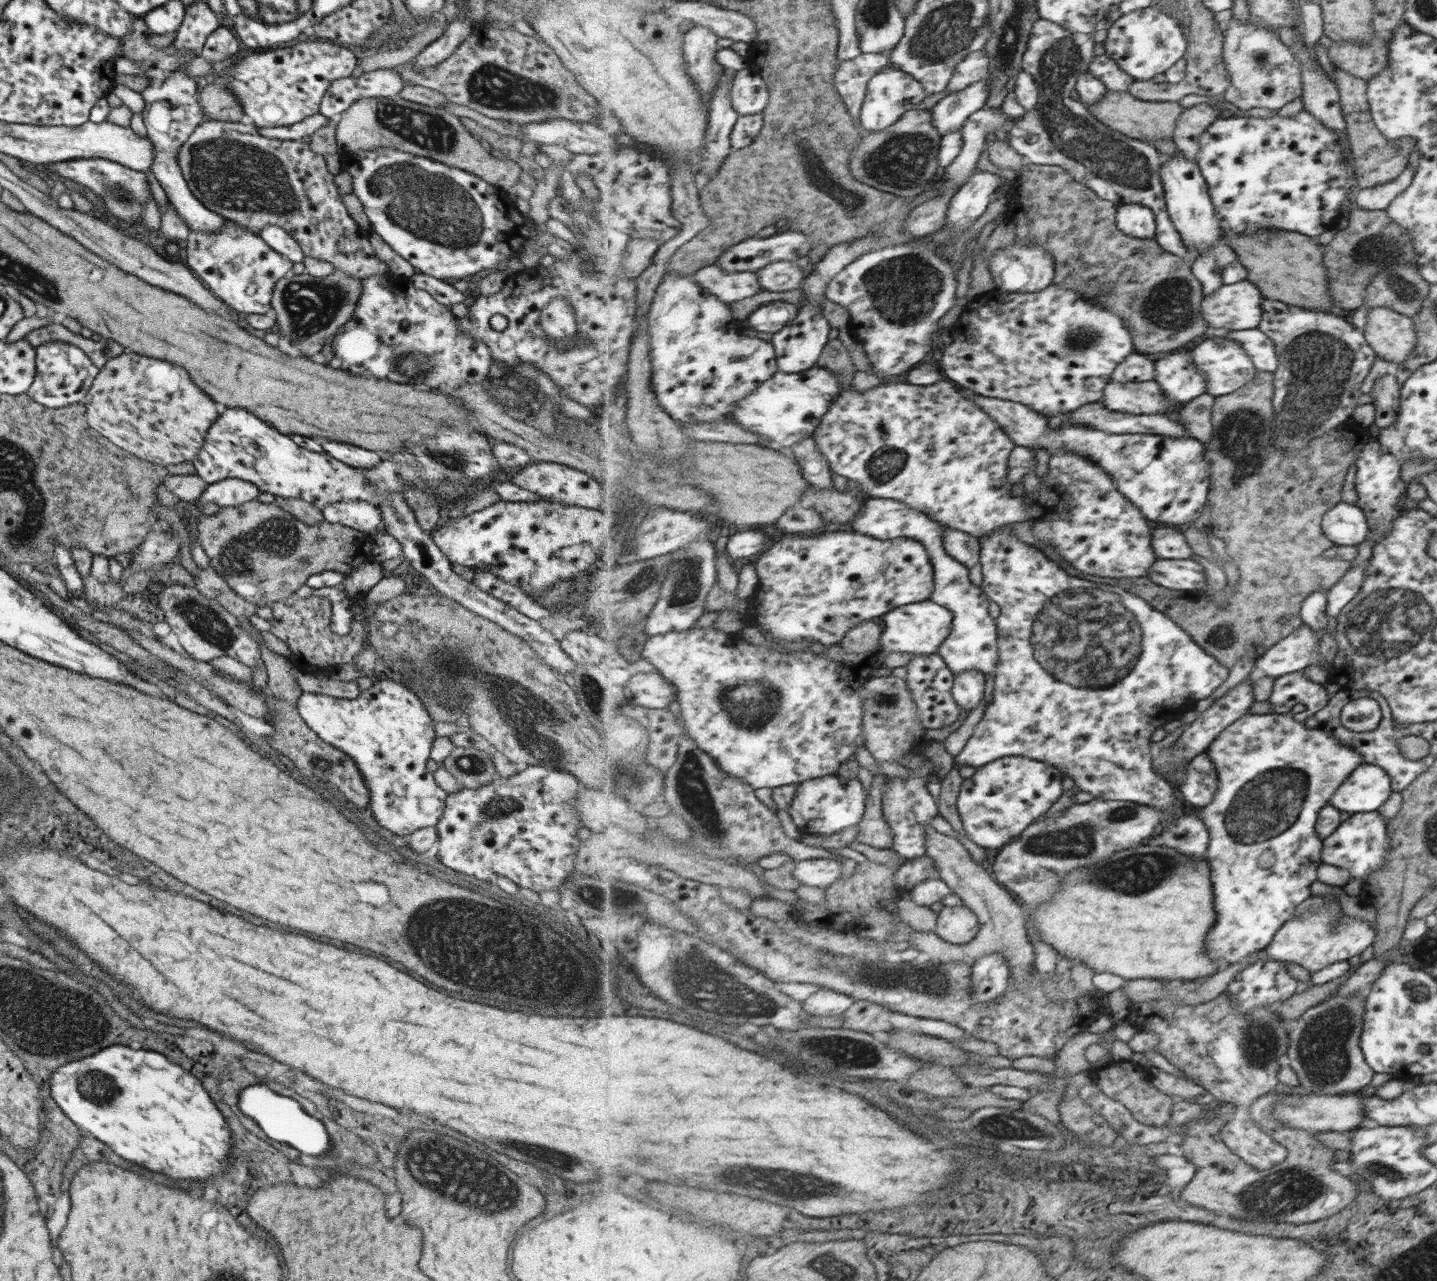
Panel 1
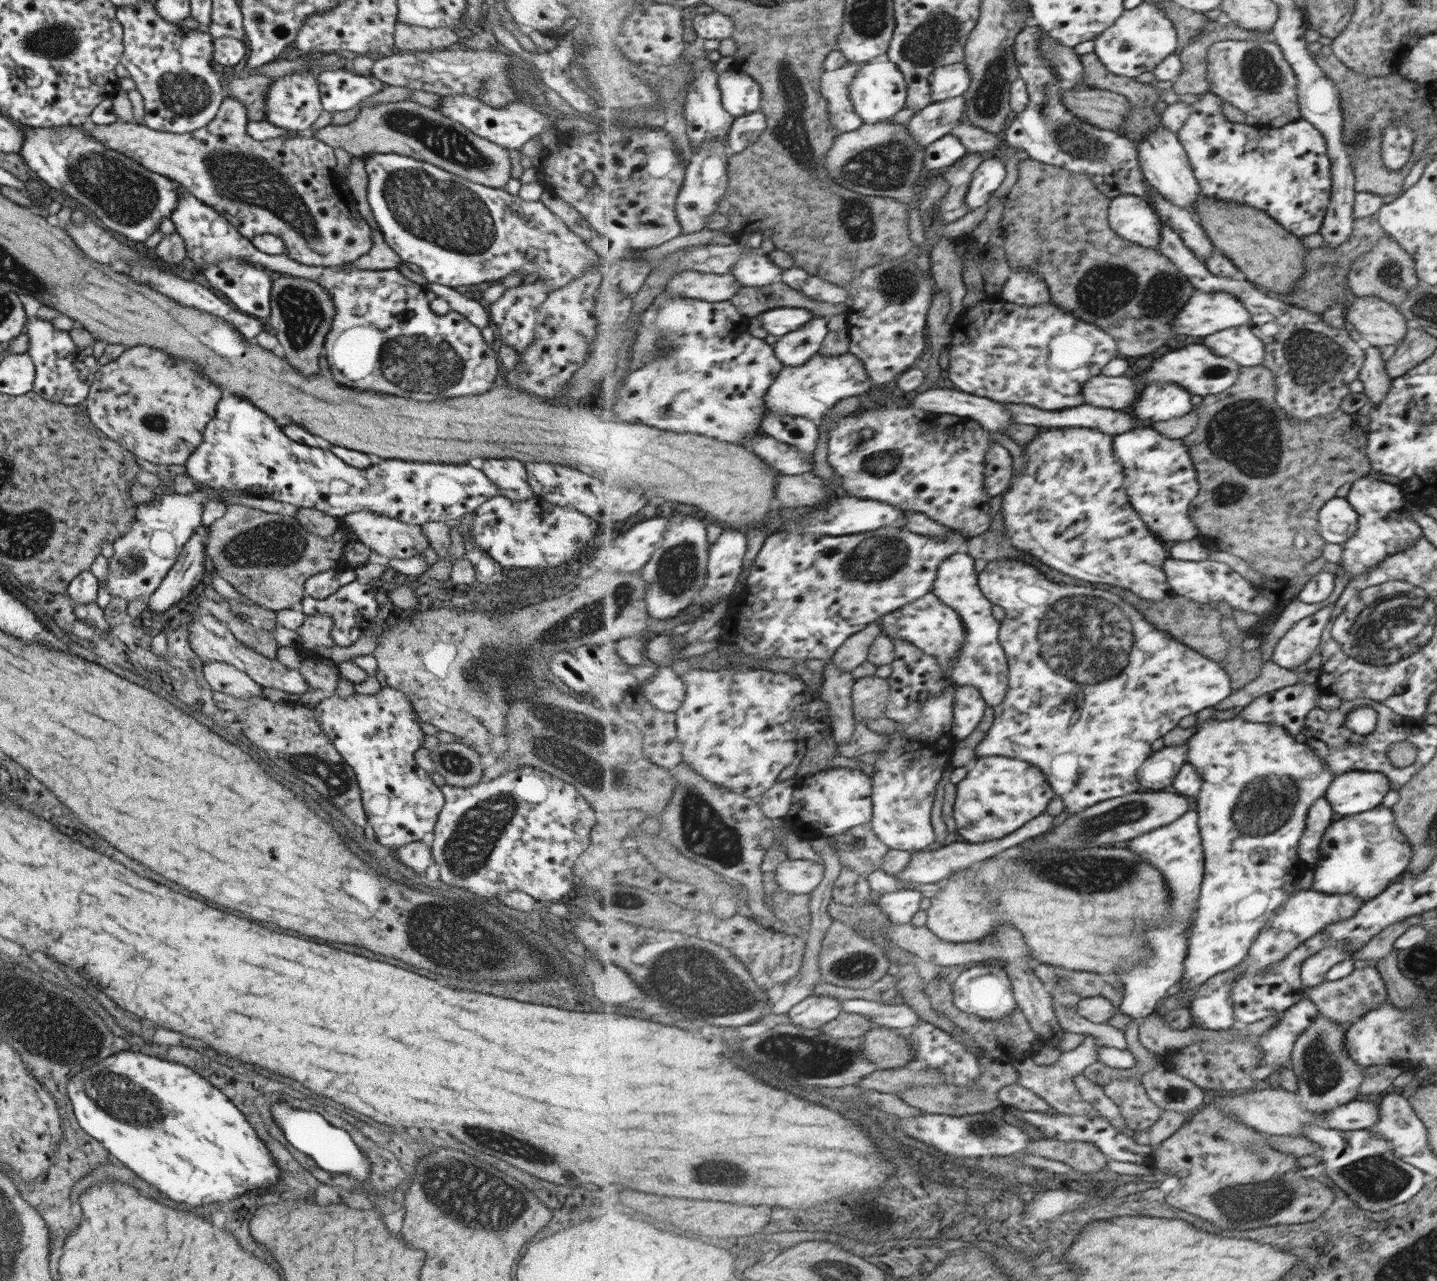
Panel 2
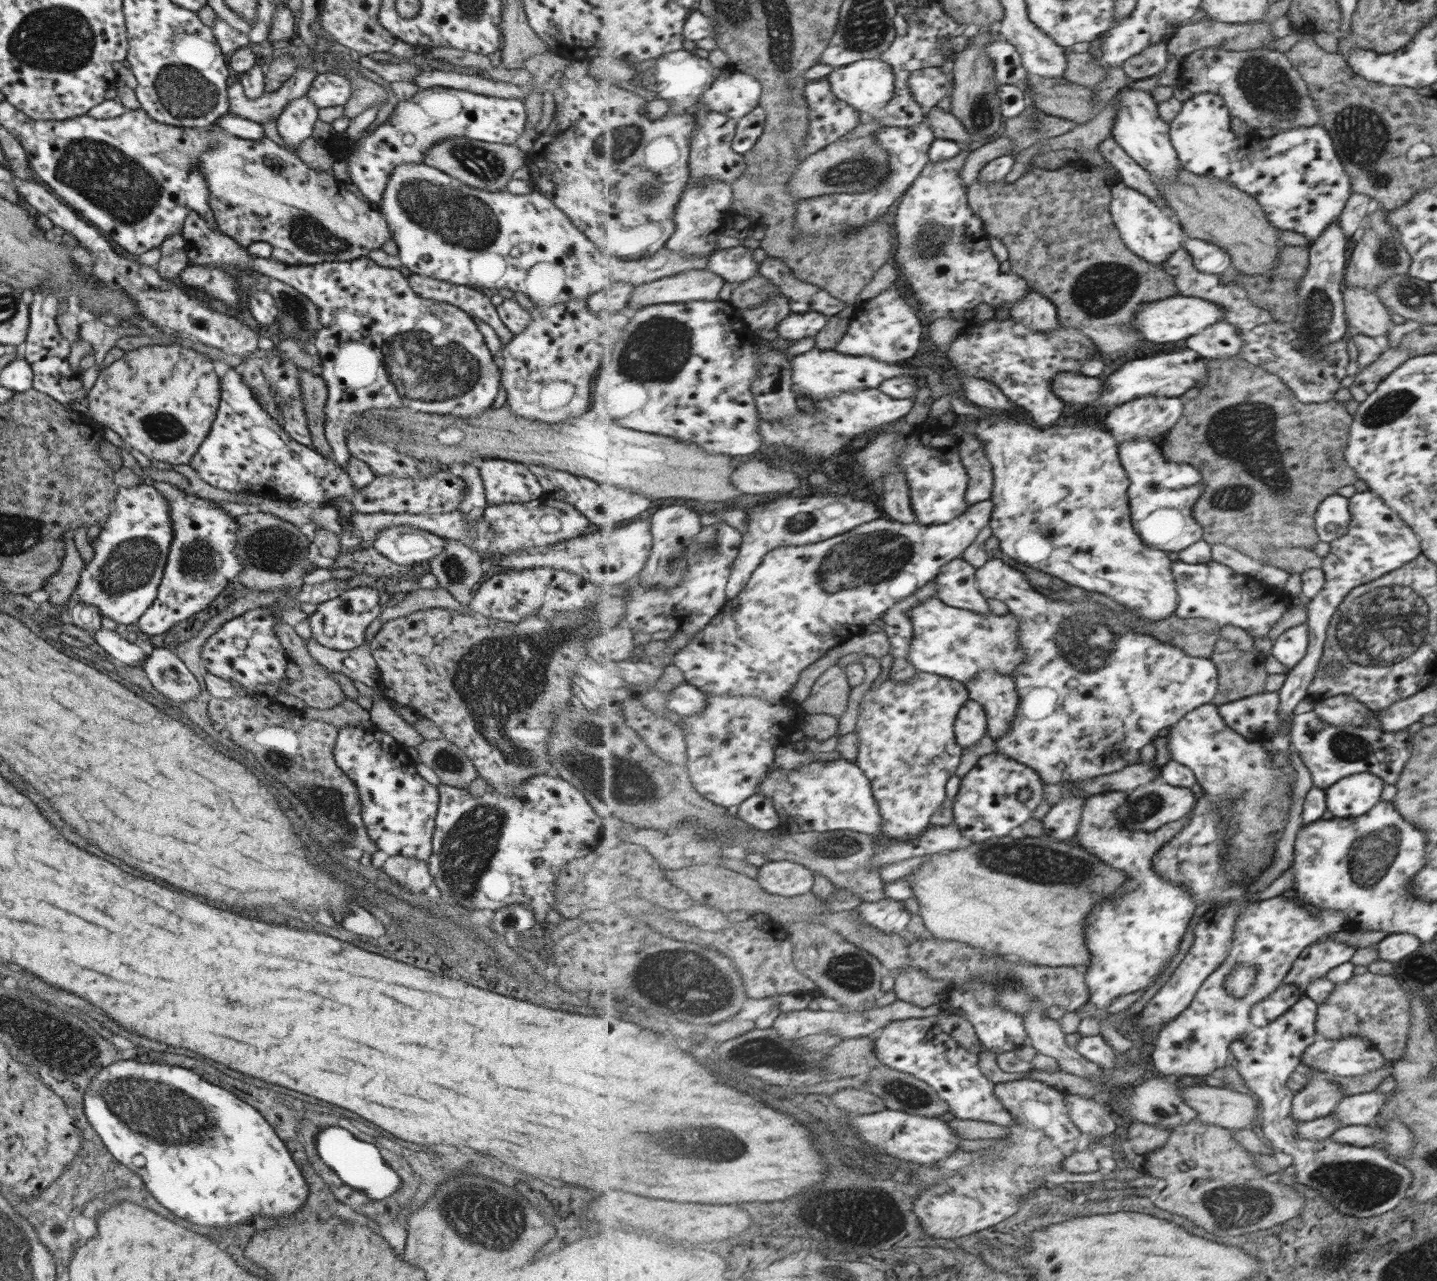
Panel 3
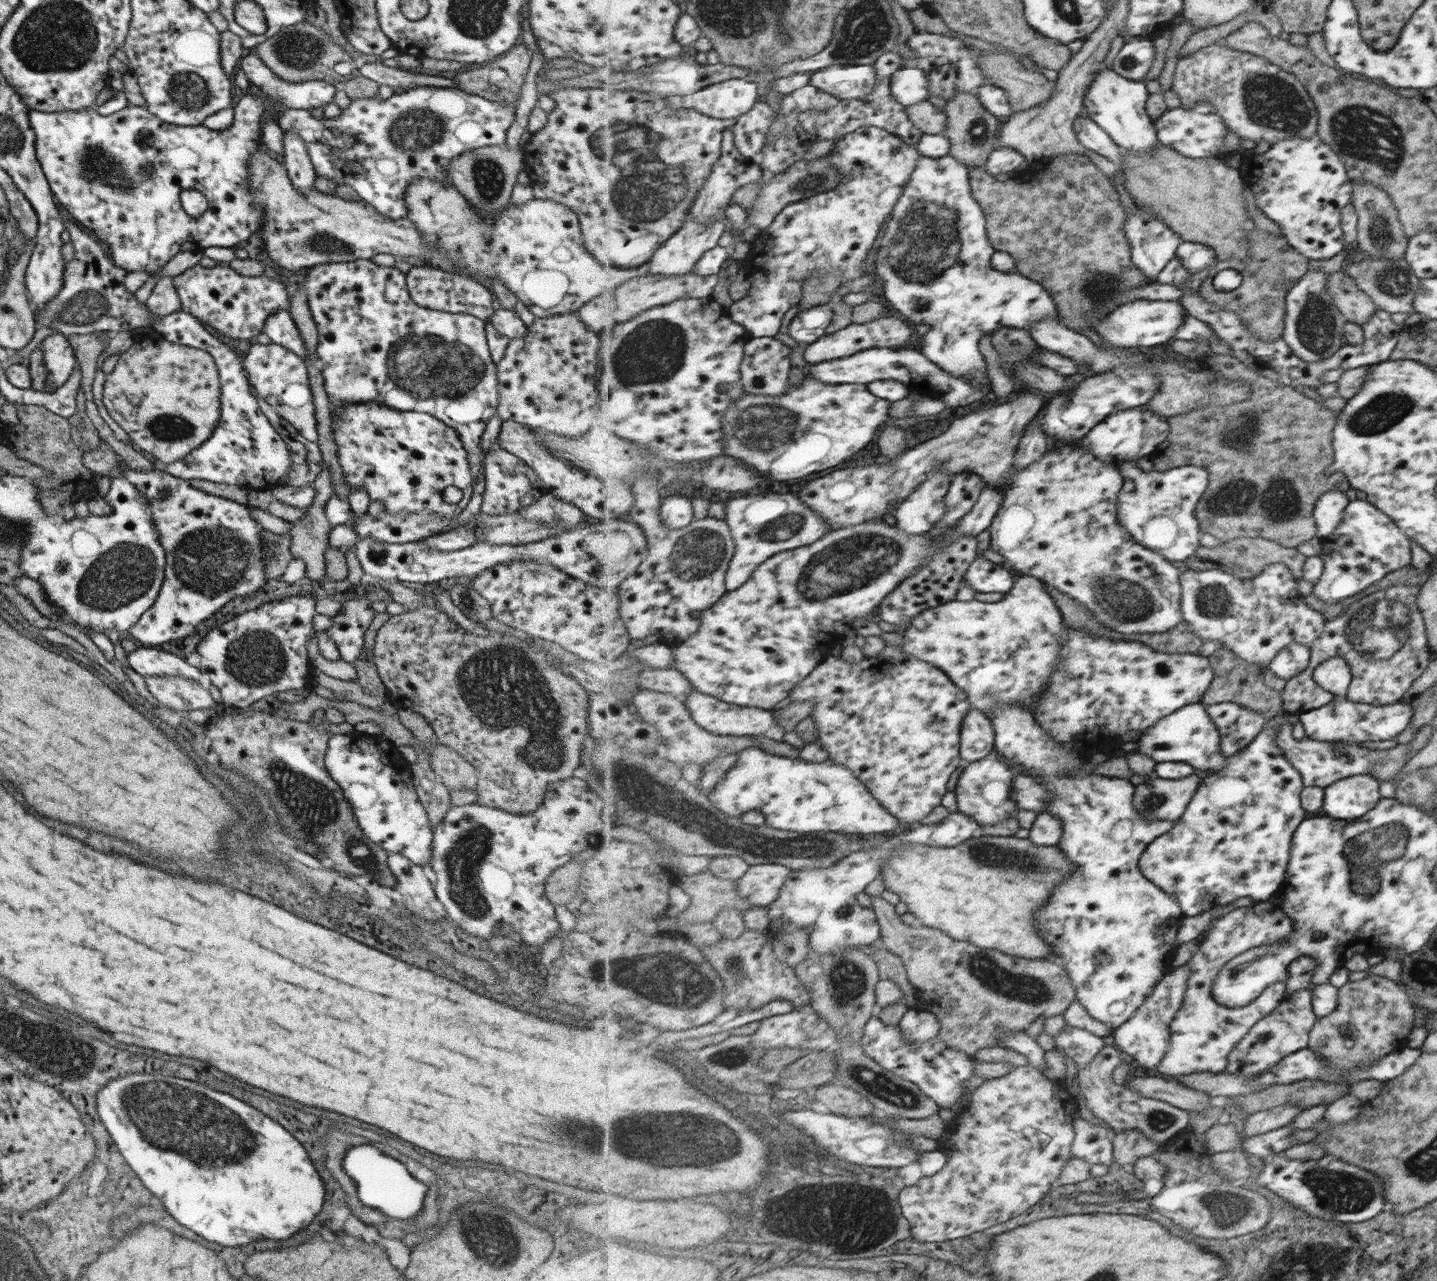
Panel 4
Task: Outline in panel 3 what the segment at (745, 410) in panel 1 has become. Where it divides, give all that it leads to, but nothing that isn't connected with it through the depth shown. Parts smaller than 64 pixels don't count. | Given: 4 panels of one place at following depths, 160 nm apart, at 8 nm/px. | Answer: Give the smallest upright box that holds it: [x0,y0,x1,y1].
[792,348,915,400]

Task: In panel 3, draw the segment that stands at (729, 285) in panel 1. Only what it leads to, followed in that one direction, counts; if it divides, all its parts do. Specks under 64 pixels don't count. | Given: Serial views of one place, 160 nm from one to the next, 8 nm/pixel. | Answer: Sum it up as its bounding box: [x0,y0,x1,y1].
[628,270,726,313]

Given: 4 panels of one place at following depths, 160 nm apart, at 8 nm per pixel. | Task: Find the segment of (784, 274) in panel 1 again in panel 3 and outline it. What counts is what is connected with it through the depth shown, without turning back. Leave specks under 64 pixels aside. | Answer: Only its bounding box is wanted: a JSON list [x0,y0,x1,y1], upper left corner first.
[707,245,760,285]

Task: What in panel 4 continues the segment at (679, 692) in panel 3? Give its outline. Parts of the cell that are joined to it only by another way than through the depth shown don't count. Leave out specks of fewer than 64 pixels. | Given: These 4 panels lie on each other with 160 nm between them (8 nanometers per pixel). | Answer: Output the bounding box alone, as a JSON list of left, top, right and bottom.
[684,689,787,740]

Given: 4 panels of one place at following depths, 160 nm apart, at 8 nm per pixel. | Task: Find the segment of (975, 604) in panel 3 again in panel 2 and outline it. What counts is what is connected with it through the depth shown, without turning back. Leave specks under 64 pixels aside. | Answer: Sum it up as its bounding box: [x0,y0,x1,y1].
[932,553,1010,708]

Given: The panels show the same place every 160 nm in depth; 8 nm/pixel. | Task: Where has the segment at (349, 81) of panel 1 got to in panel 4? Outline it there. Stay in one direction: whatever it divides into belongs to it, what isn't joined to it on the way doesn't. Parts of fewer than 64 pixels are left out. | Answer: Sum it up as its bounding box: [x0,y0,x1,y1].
[238,54,338,110]

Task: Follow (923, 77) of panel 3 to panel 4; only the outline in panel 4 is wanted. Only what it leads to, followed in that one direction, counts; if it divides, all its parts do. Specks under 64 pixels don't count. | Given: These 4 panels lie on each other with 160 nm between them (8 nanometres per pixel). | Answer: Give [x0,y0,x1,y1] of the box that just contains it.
[892,66,930,106]

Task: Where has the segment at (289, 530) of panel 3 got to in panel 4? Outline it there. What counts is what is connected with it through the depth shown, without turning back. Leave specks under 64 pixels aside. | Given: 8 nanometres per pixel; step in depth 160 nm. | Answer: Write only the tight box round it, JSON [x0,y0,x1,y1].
[260,529,291,580]

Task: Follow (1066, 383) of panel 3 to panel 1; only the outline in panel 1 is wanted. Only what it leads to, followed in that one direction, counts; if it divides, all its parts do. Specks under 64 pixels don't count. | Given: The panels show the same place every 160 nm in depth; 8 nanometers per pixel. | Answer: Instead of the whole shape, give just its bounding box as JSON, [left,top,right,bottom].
[1103,380,1183,417]

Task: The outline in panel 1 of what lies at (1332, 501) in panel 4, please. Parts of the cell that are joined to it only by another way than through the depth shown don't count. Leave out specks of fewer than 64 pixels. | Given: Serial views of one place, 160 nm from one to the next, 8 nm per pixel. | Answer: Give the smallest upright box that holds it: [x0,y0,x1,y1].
[1322,502,1369,546]

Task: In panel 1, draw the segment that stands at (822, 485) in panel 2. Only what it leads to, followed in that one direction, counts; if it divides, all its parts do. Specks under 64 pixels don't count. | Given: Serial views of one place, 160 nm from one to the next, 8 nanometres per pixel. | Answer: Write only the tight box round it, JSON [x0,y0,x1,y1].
[801,486,865,524]

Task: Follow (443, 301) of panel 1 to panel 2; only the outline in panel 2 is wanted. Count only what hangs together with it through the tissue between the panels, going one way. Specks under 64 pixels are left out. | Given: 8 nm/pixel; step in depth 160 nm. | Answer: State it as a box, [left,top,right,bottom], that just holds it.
[425,283,490,329]

